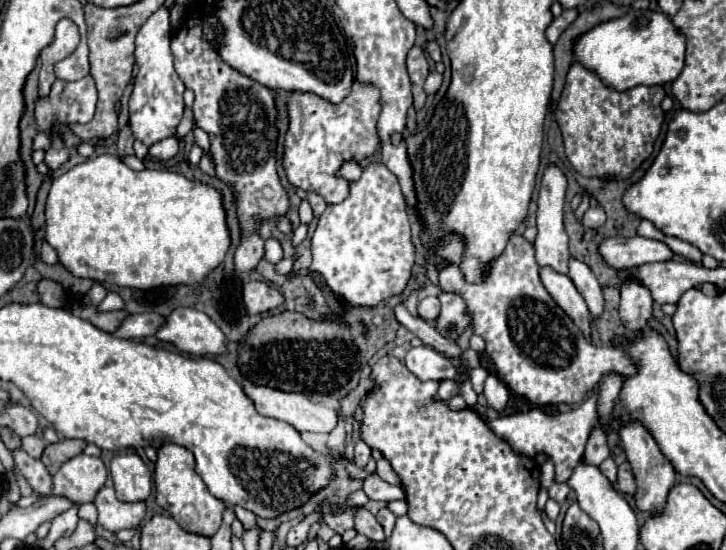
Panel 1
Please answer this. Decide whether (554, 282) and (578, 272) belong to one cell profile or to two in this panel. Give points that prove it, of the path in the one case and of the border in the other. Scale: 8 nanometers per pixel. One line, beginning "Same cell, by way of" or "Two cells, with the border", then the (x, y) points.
Two cells, with the border (568, 274), (577, 290), (581, 293), (581, 296), (585, 299), (592, 316), (592, 321)

